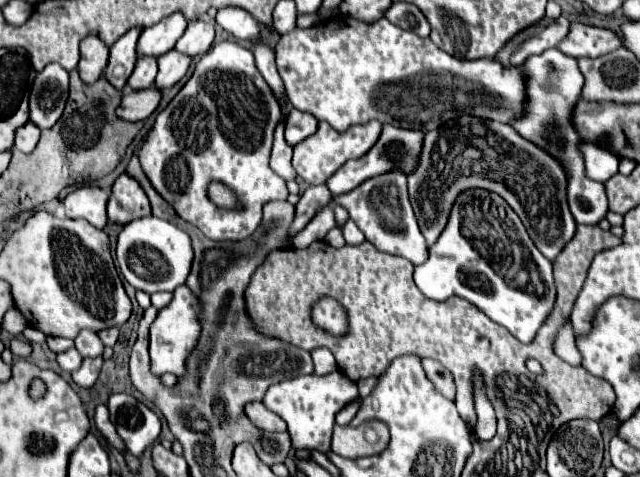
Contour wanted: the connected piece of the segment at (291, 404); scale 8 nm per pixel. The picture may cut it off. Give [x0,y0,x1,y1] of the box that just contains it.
[263,371,359,453]

